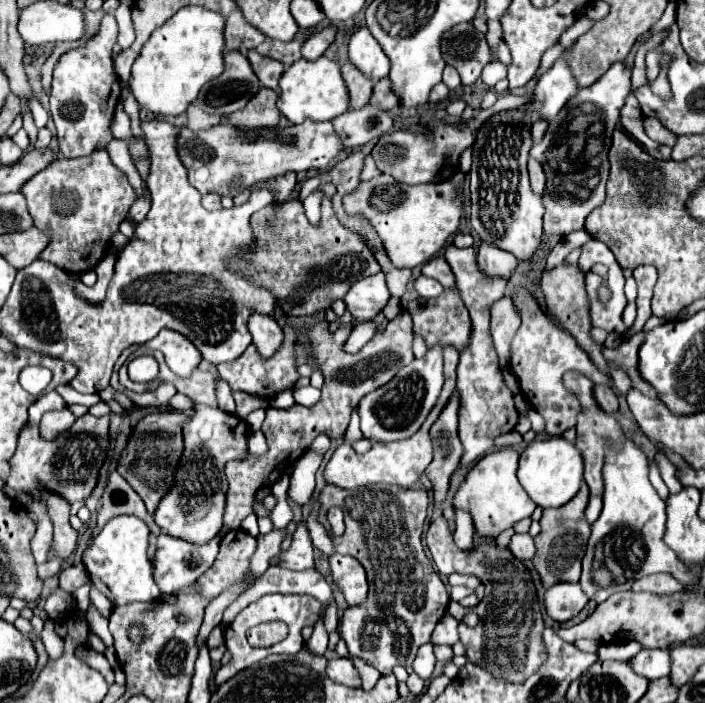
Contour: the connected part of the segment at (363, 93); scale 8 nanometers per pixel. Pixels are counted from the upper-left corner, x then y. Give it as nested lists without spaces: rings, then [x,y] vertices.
[[[350,62],[342,66],[342,76],[350,90],[350,108],[366,106],[370,102],[374,82],[370,78],[364,78],[364,74],[360,74],[360,70],[356,70],[356,66],[352,66]]]

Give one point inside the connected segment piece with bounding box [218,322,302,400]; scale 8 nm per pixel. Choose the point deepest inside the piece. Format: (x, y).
(266, 377)

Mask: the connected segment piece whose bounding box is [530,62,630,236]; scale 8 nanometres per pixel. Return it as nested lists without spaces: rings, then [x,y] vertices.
[[[614,64],[604,78],[594,82],[588,88],[582,88],[556,118],[550,120],[550,126],[542,142],[534,144],[530,156],[540,160],[546,172],[546,196],[544,196],[544,232],[548,236],[568,234],[572,230],[584,228],[588,214],[600,206],[606,198],[606,180],[608,180],[608,150],[612,146],[612,132],[620,118],[620,108],[630,92],[630,70],[624,64]]]

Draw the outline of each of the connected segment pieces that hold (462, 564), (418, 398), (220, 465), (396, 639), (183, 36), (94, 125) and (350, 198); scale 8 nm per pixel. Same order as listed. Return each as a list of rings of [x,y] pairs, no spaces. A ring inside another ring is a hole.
[[[444,516],[432,520],[426,534],[426,544],[440,574],[472,574],[482,584],[486,584],[484,616],[480,616],[480,624],[476,628],[468,628],[462,622],[462,616],[458,616],[458,634],[466,646],[468,660],[476,662],[498,678],[506,678],[510,682],[526,680],[532,672],[538,670],[546,656],[540,636],[544,630],[542,604],[538,602],[532,574],[526,564],[518,560],[510,548],[498,546],[496,540],[476,540],[472,550],[460,550],[452,540],[452,528]]]
[[[434,346],[432,350],[428,350],[424,360],[410,362],[400,370],[400,374],[392,382],[366,394],[360,400],[358,412],[360,412],[362,434],[378,442],[398,442],[410,438],[412,434],[416,434],[416,430],[420,430],[422,422],[426,420],[432,406],[436,404],[442,384],[444,384],[442,348]],[[398,394],[400,394],[400,402],[398,402]]]
[[[154,352],[154,358],[160,362],[160,372],[164,380],[172,380],[178,392],[186,394],[192,400],[190,420],[182,426],[184,436],[184,454],[180,456],[180,466],[174,474],[174,486],[160,500],[154,522],[162,528],[162,532],[182,538],[194,544],[210,542],[222,528],[224,516],[224,498],[228,492],[228,480],[224,478],[224,466],[228,460],[244,458],[248,452],[248,426],[237,416],[230,416],[218,408],[216,384],[218,376],[212,372],[196,370],[192,378],[176,378],[160,352]]]
[[[370,484],[356,490],[344,490],[338,486],[324,486],[322,488],[322,514],[326,516],[328,508],[338,506],[344,512],[346,532],[342,536],[332,536],[338,554],[350,554],[362,562],[368,574],[368,598],[360,606],[350,606],[344,610],[340,636],[348,644],[350,654],[364,658],[372,664],[380,674],[390,674],[394,666],[408,666],[412,664],[418,648],[430,640],[430,634],[446,614],[448,608],[448,590],[440,576],[434,572],[432,562],[426,558],[422,548],[422,528],[426,520],[428,508],[428,492],[426,490],[400,490],[400,486],[386,486],[386,484]]]
[[[184,6],[144,44],[132,66],[130,90],[142,108],[178,116],[196,100],[200,88],[224,70],[224,16],[204,6]]]
[[[106,14],[100,32],[92,40],[88,40],[82,48],[74,48],[62,54],[54,70],[50,90],[50,114],[56,124],[60,154],[66,158],[88,156],[94,150],[108,146],[108,142],[114,138],[110,124],[122,88],[120,80],[116,78],[112,60],[112,48],[116,40],[118,40],[118,24],[112,14]]]
[[[382,174],[368,182],[360,182],[358,190],[344,198],[344,208],[350,214],[362,212],[370,220],[370,224],[382,238],[394,266],[416,268],[428,262],[458,232],[464,212],[464,200],[466,194],[460,192],[450,180],[408,186],[396,182],[388,174]]]

